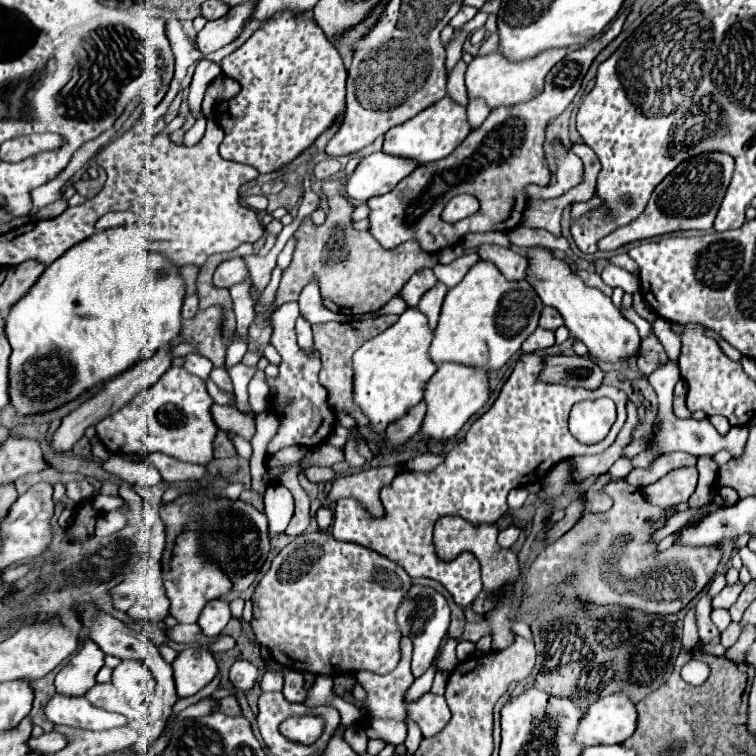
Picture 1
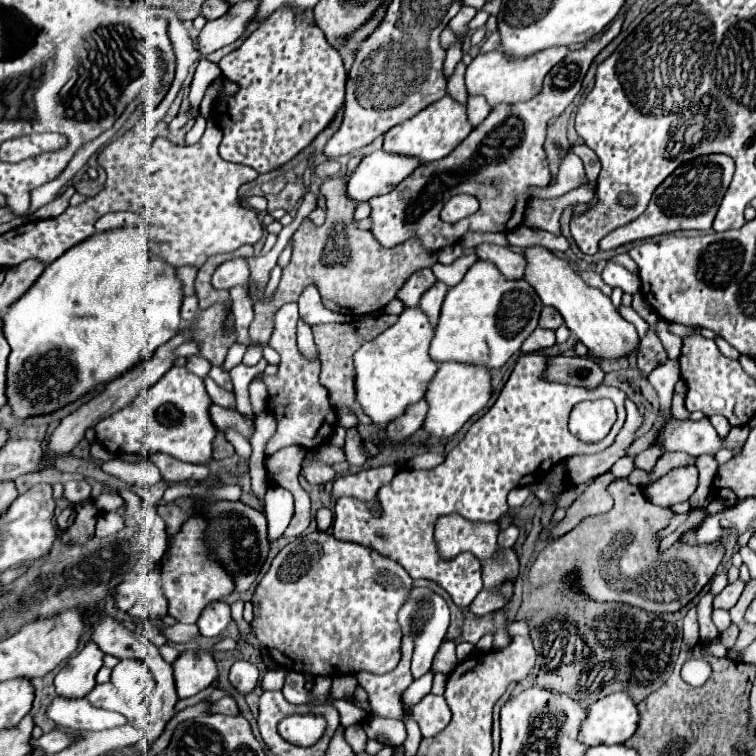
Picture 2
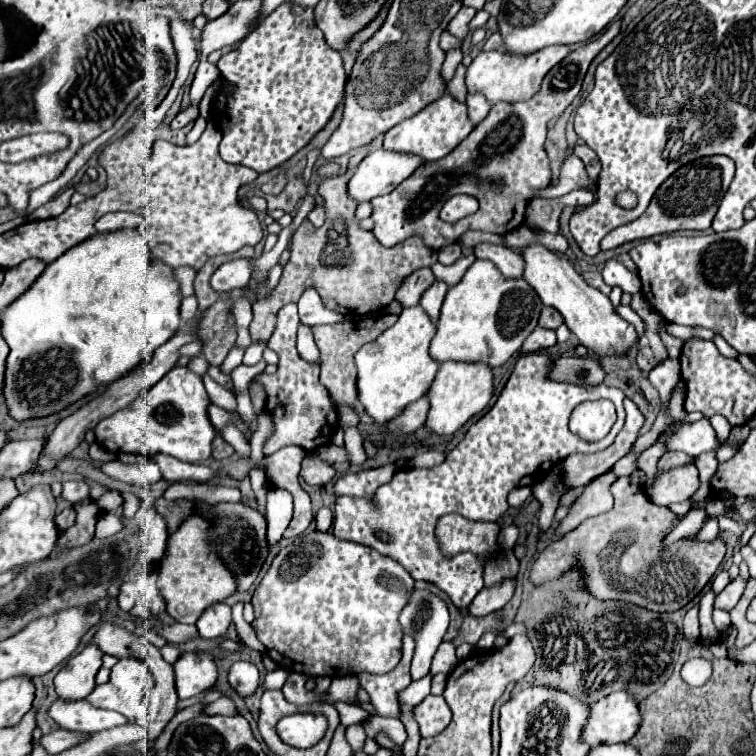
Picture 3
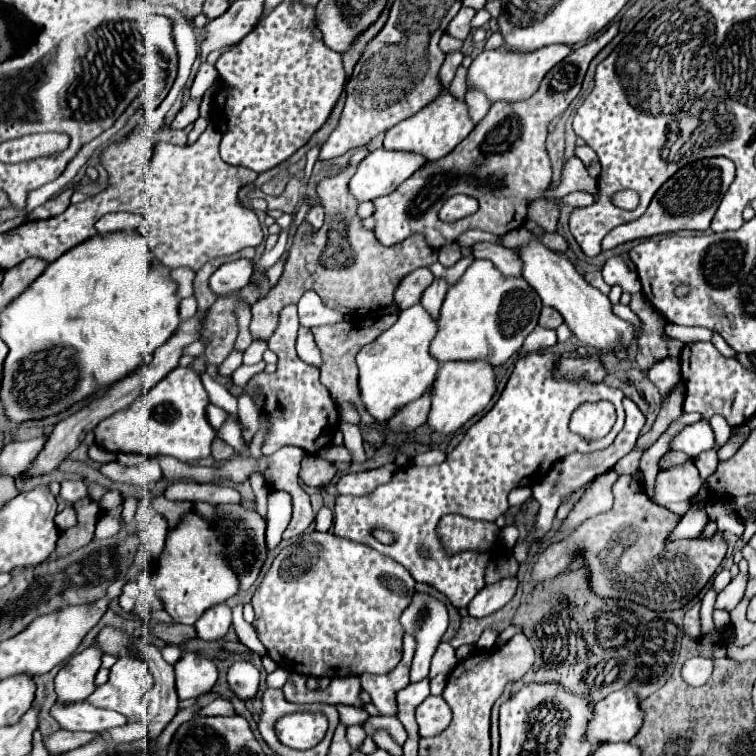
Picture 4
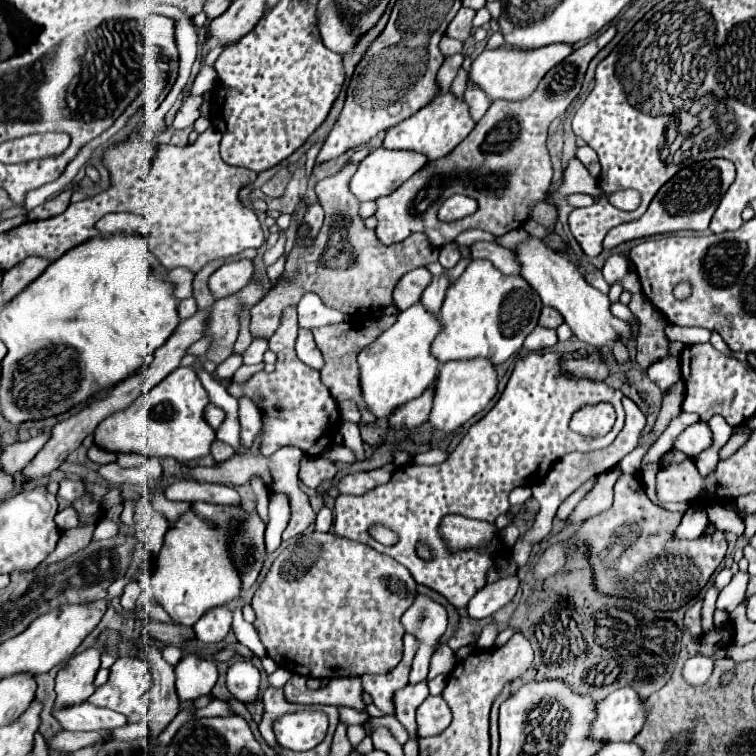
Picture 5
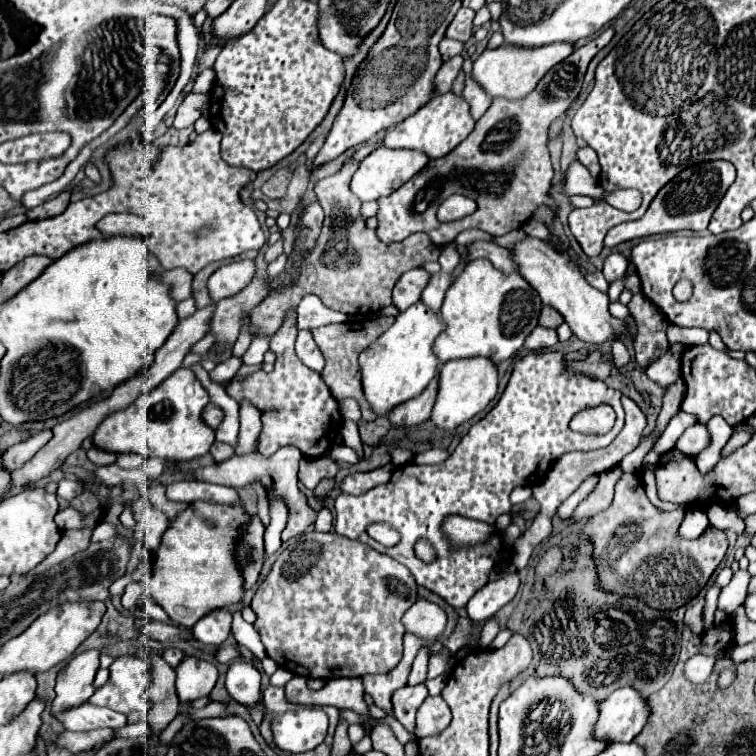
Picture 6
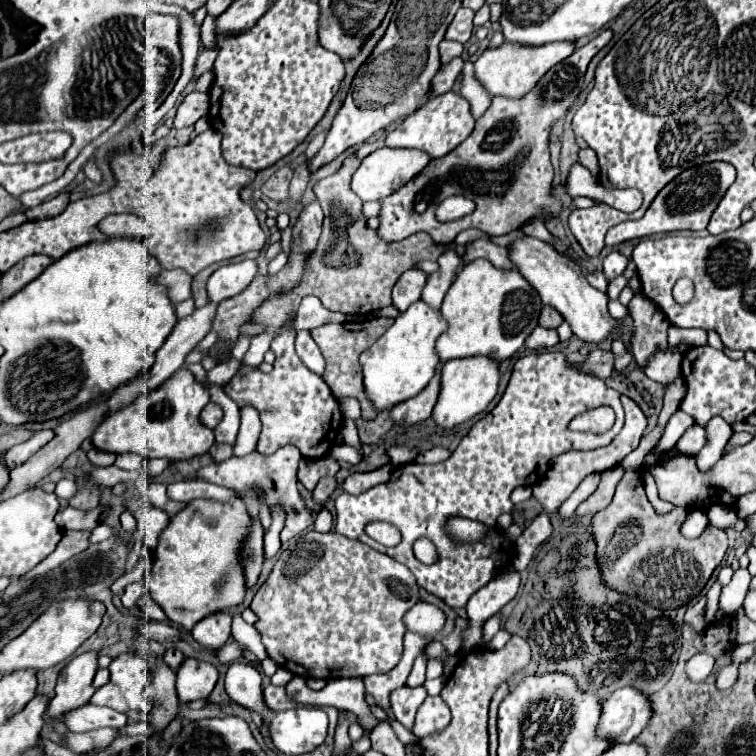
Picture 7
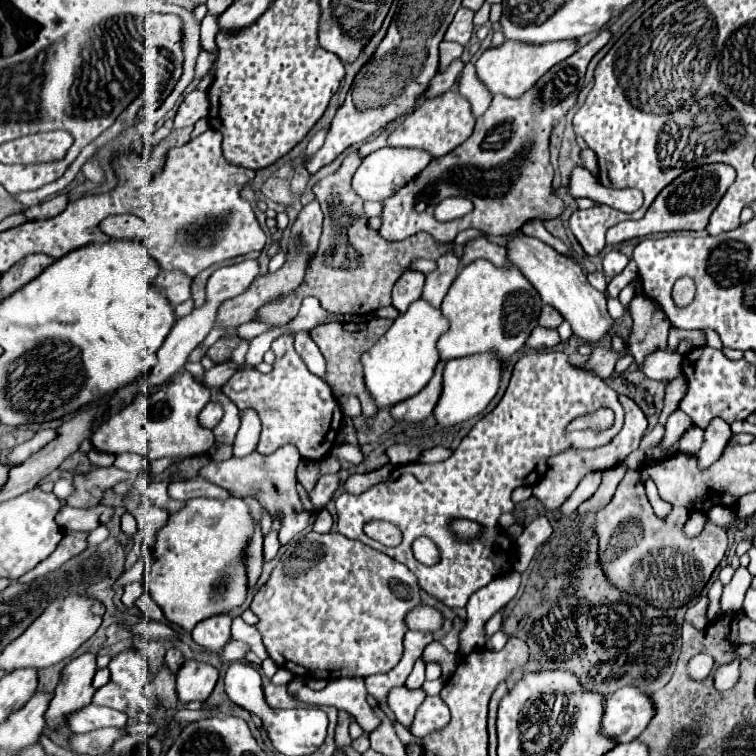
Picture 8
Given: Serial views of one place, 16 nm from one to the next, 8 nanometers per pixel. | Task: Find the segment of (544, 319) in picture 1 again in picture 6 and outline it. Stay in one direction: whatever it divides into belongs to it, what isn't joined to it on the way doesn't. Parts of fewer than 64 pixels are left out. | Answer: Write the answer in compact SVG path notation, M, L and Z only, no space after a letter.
M544 306L544 308L542 308L540 320L538 320L540 326L542 326L542 324L562 324L562 322L564 322L564 318L562 318L554 308L550 308L550 306Z

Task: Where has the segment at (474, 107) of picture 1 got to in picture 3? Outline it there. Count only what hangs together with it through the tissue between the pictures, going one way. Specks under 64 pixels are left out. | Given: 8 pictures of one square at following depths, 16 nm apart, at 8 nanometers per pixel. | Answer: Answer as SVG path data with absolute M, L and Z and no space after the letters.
M468 92L466 104L468 104L468 116L474 124L480 124L480 120L484 120L484 116L490 112L488 100L484 100L484 96L480 96L478 92Z

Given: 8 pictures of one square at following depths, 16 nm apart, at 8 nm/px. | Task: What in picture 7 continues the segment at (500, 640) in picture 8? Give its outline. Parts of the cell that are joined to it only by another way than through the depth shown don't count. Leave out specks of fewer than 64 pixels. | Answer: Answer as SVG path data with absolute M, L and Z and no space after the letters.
M501 629L489 642L487 645L488 650L497 651L503 648L503 646L508 642L511 635L505 630Z

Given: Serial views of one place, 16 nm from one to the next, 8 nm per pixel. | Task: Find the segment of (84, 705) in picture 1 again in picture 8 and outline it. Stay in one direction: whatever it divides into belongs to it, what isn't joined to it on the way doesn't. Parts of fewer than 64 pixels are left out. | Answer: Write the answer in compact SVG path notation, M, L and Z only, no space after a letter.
M88 706L88 708L82 708L80 712L74 712L68 718L68 728L74 734L86 734L86 732L106 728L106 726L120 726L120 728L126 726L126 714L112 708L104 710L104 708Z

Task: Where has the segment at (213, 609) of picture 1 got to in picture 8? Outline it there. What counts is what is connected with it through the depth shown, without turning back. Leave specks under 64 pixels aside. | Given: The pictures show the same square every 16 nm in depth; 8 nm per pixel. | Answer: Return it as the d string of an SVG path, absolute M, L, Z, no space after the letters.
M214 616L208 620L202 620L194 630L192 630L192 640L202 646L208 654L222 654L224 646L232 640L230 636L230 616Z

